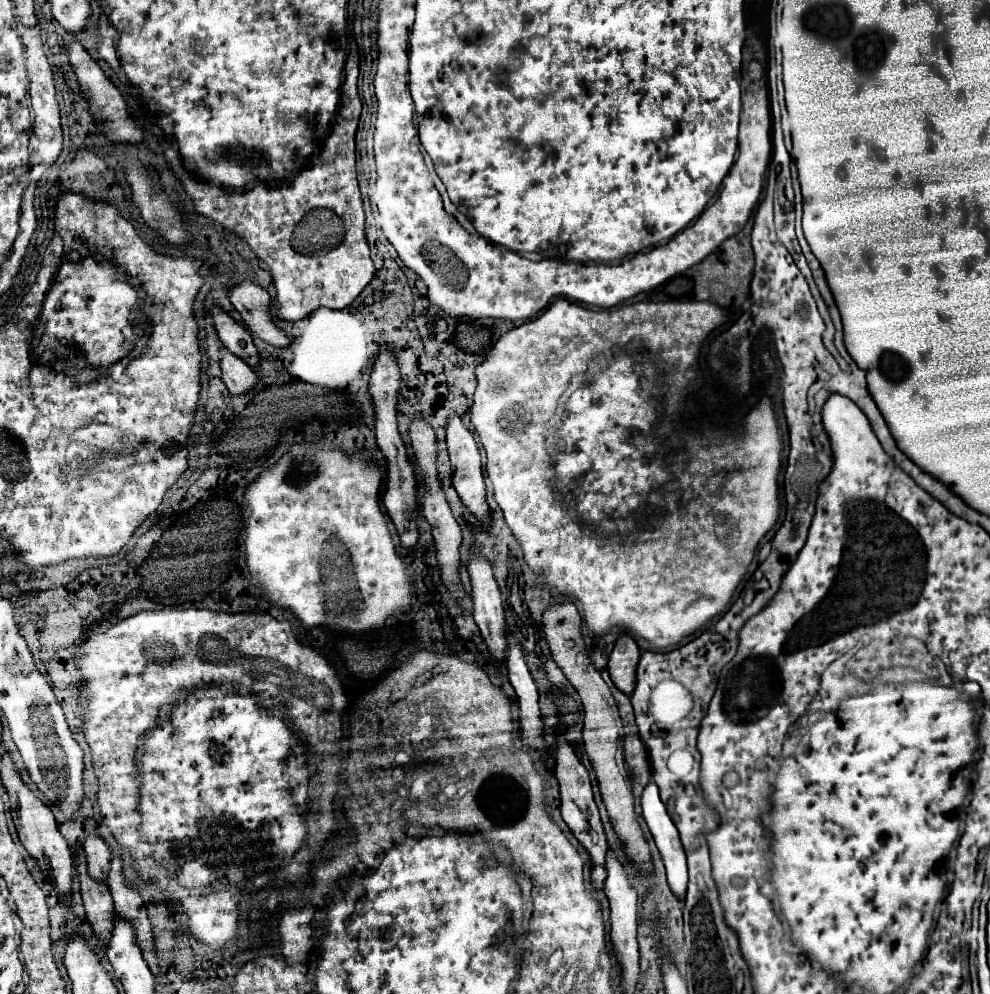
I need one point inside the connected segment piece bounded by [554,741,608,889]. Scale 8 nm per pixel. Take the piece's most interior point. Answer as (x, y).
(579, 811)

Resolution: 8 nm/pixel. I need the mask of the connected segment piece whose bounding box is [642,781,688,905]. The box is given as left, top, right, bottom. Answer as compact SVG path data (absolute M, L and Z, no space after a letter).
M652 781L644 793L642 793L642 815L648 823L648 829L656 841L656 847L662 855L662 861L666 865L668 885L672 893L678 897L680 905L684 905L686 899L686 887L688 887L688 869L686 869L686 853L682 849L678 831L660 801L658 787Z

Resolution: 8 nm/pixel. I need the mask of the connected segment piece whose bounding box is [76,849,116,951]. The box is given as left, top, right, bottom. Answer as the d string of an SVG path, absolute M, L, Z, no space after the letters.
M78 849L78 857L76 857L76 869L80 875L80 887L82 887L82 899L84 899L84 907L86 907L86 917L88 923L92 925L94 935L98 937L102 951L108 949L108 941L110 941L110 933L114 929L114 903L110 897L110 891L106 885L94 881L88 871L86 871L86 861L84 861L84 851Z

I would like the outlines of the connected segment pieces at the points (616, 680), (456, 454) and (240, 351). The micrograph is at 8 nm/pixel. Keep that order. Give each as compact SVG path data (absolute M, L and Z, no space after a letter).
M620 635L620 639L614 645L614 651L610 653L608 673L612 683L618 685L618 689L626 695L634 691L638 659L640 659L640 649L634 643L634 639L628 635Z
M452 413L450 415L450 423L446 429L446 443L448 443L448 455L450 455L450 463L452 463L452 485L460 497L460 501L468 507L468 511L482 523L482 525L490 525L492 515L490 515L490 507L486 503L486 485L484 485L484 475L482 475L482 461L480 461L480 453L476 447L476 441L472 437L472 433L466 429L466 425L462 423L462 417Z
M218 307L212 309L212 317L214 317L214 325L216 325L216 331L218 331L222 345L230 353L234 353L242 361L246 361L256 371L260 367L260 355L258 355L258 349L252 341L250 331L244 325L236 323L230 315L226 315Z

